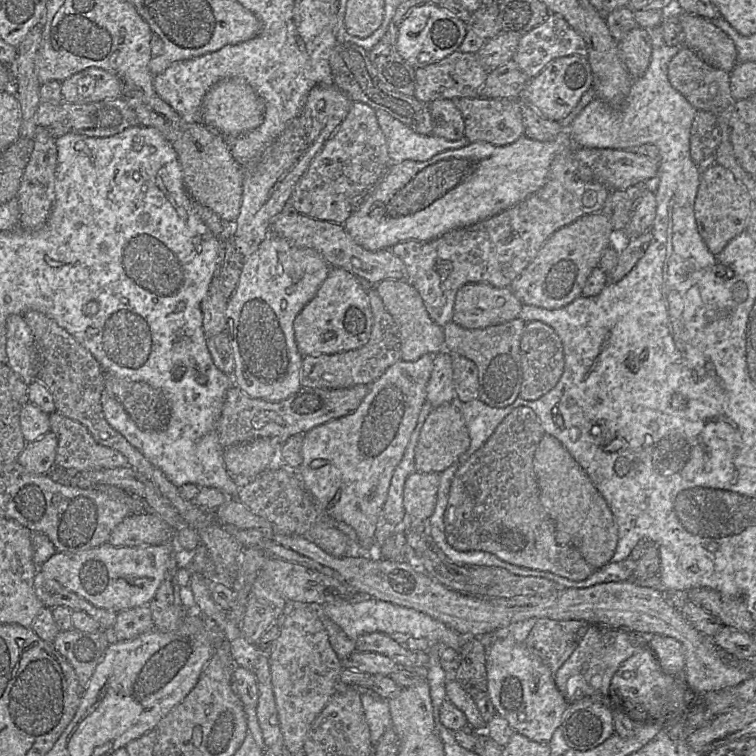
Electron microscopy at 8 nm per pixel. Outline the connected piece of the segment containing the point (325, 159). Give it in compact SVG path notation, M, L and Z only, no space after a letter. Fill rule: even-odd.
M352 102L345 119L324 143L308 169L297 182L288 205L307 217L343 224L371 193L390 166L386 138L378 124L376 111L363 102Z

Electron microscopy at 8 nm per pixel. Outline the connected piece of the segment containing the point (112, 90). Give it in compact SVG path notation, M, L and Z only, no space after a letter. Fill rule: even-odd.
M97 67L86 68L61 82L63 101L99 102L121 98L123 84L114 74Z

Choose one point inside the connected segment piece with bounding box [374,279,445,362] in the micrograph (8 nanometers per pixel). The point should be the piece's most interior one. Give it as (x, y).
(419, 335)

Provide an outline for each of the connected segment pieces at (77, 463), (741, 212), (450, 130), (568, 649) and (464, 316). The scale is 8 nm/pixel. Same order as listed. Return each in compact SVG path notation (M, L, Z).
M58 412L50 413L50 431L58 438L54 467L76 470L128 467L122 453L98 444L84 425Z
M714 164L701 172L694 216L700 236L714 256L746 229L752 204L754 203L746 188L724 167Z
M437 99L428 104L432 119L432 135L450 141L464 137L465 124L460 110L451 99Z
M532 618L534 625L522 641L555 675L578 646L590 624L578 620Z
M465 284L456 293L452 322L467 329L481 329L514 320L522 305L509 287Z

